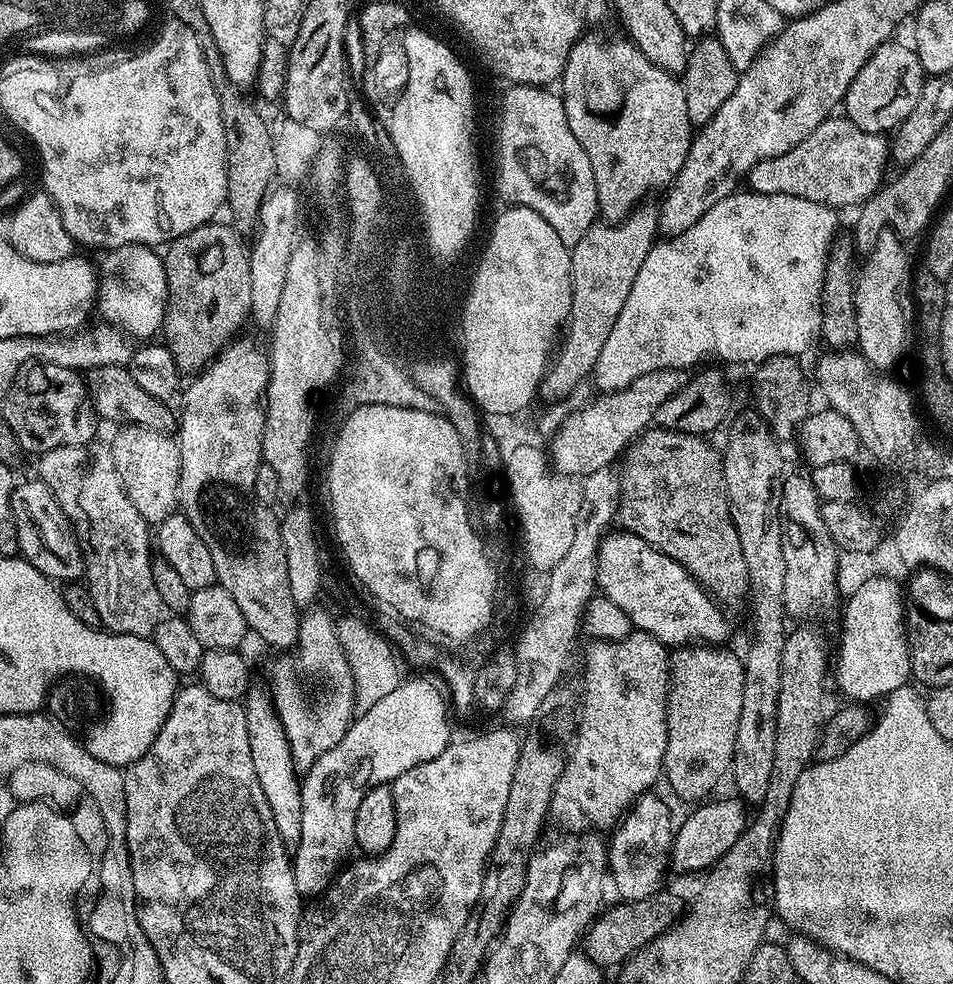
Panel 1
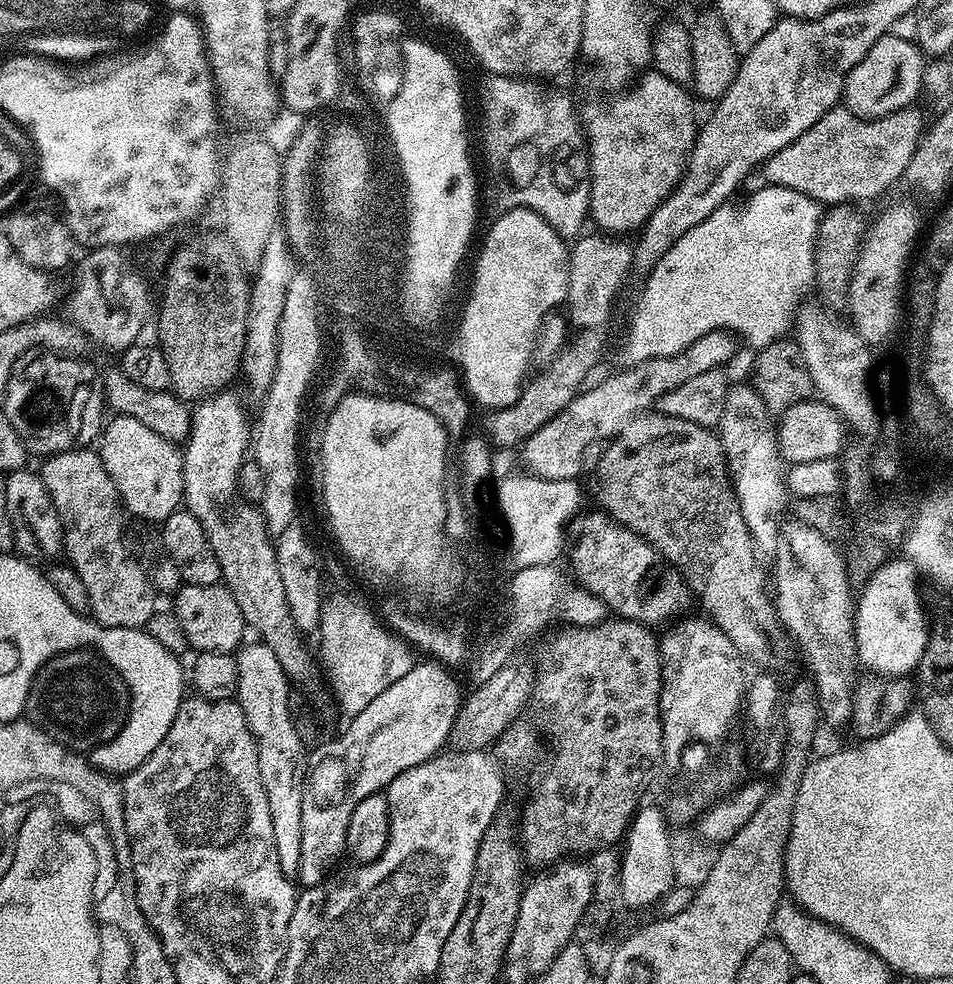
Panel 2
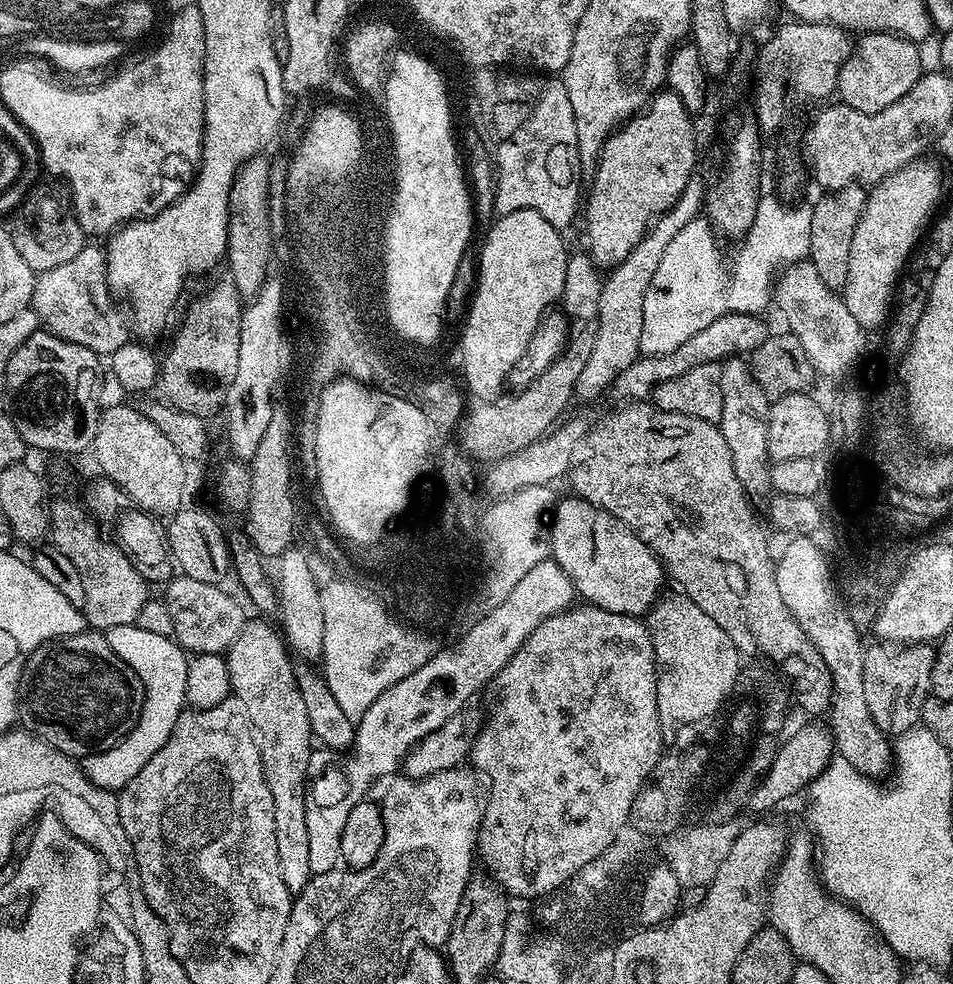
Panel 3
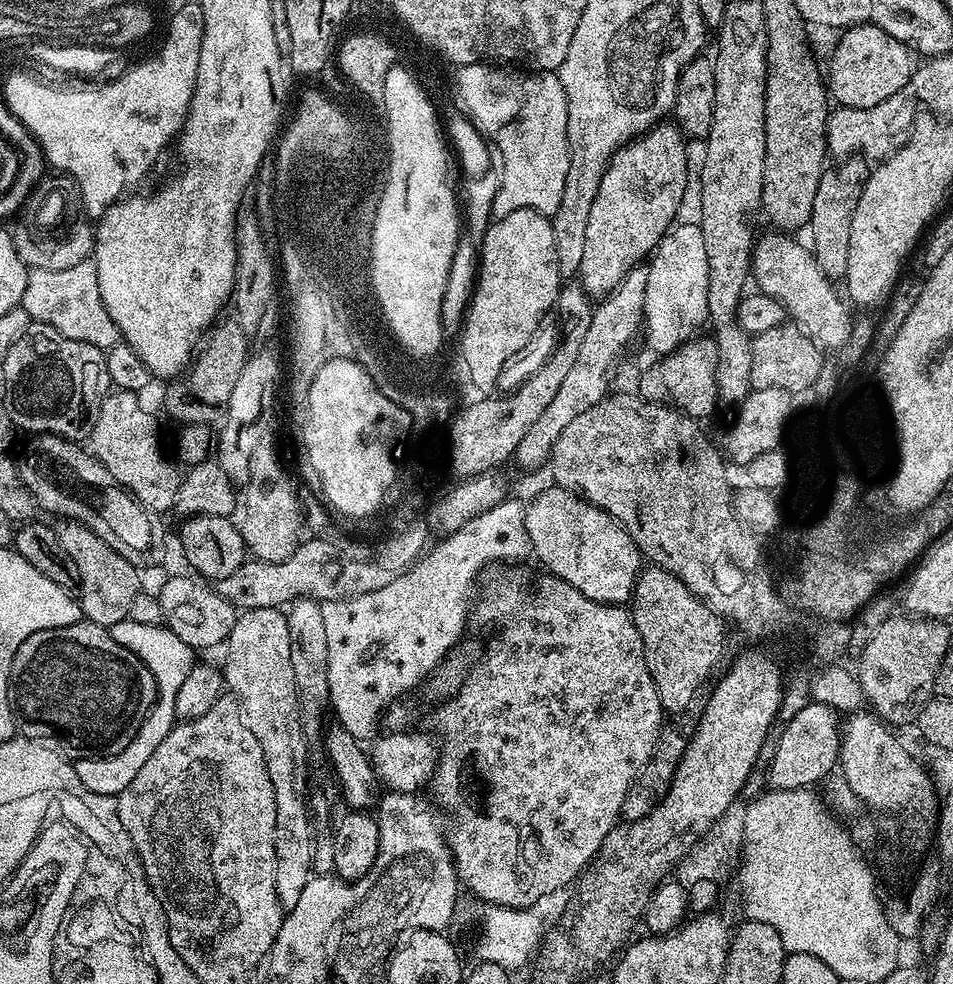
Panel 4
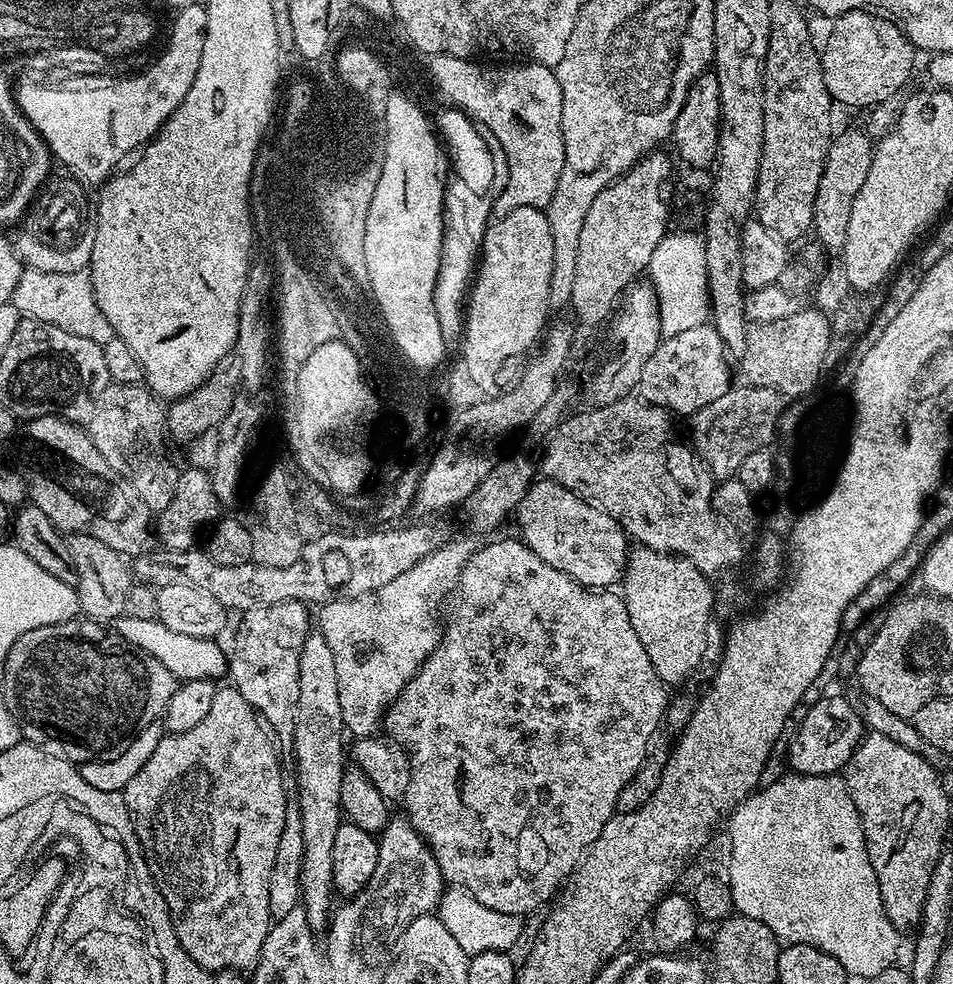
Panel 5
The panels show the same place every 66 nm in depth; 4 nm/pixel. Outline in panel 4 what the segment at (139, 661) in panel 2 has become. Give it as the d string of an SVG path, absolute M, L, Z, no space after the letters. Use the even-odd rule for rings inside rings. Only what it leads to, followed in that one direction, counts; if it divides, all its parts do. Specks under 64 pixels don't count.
M126 619L115 624L114 635L118 646L126 646L126 650L134 653L148 667L150 674L154 674L156 705L153 706L144 723L136 729L130 746L126 746L122 754L114 754L98 760L86 760L83 761L82 766L77 767L78 779L81 780L82 786L86 786L86 790L94 790L94 794L113 798L119 796L122 790L126 790L130 782L134 782L138 770L146 766L146 762L154 755L154 750L158 750L158 746L166 739L166 734L170 734L170 730L176 727L178 689L182 686L182 682L186 682L186 674L190 674L194 665L194 658L192 658L194 650L164 624L142 626L142 622Z

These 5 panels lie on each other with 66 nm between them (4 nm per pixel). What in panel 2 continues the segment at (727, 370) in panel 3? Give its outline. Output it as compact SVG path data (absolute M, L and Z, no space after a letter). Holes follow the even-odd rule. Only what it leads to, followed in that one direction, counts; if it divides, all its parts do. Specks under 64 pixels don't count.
M736 383L729 387L718 435L724 443L728 475L732 478L732 489L738 498L742 518L746 518L746 530L750 530L752 540L761 553L775 553L780 541L780 529L786 523L784 507L789 507L790 493L786 483L786 462L780 457L778 424L755 387L748 385L747 388Z

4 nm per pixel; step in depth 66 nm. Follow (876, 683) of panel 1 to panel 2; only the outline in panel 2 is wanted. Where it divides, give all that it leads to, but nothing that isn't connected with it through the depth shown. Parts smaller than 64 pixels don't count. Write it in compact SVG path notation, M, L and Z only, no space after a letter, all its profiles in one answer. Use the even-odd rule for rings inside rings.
M892 558L872 573L862 587L854 604L856 617L856 658L873 672L876 678L904 678L907 672L919 669L920 659L928 645L930 620L924 617L924 608L920 605L920 588L916 585L918 568L907 559Z

